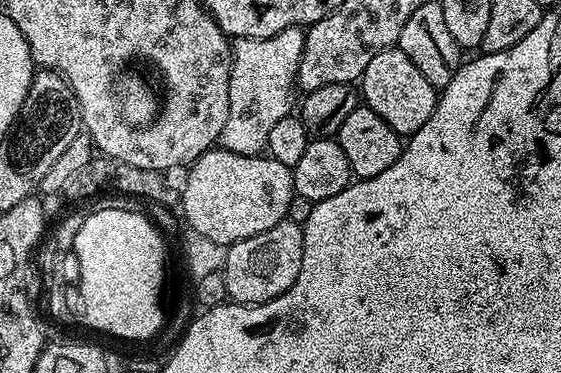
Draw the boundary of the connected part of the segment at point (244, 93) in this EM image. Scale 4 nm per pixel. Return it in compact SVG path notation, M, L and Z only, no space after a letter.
M288 28L271 38L232 41L233 65L229 79L229 109L220 147L244 156L260 156L267 149L267 134L279 118L290 115L297 67L303 54L305 32Z

